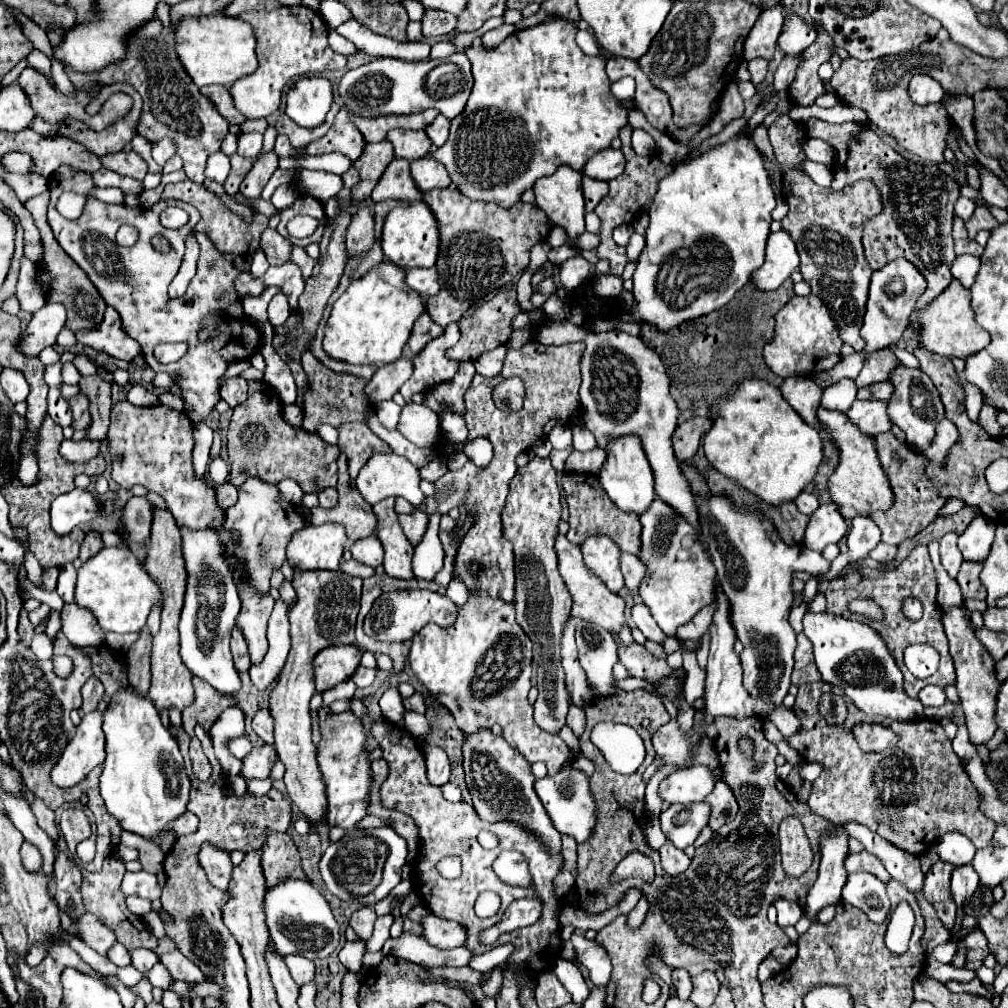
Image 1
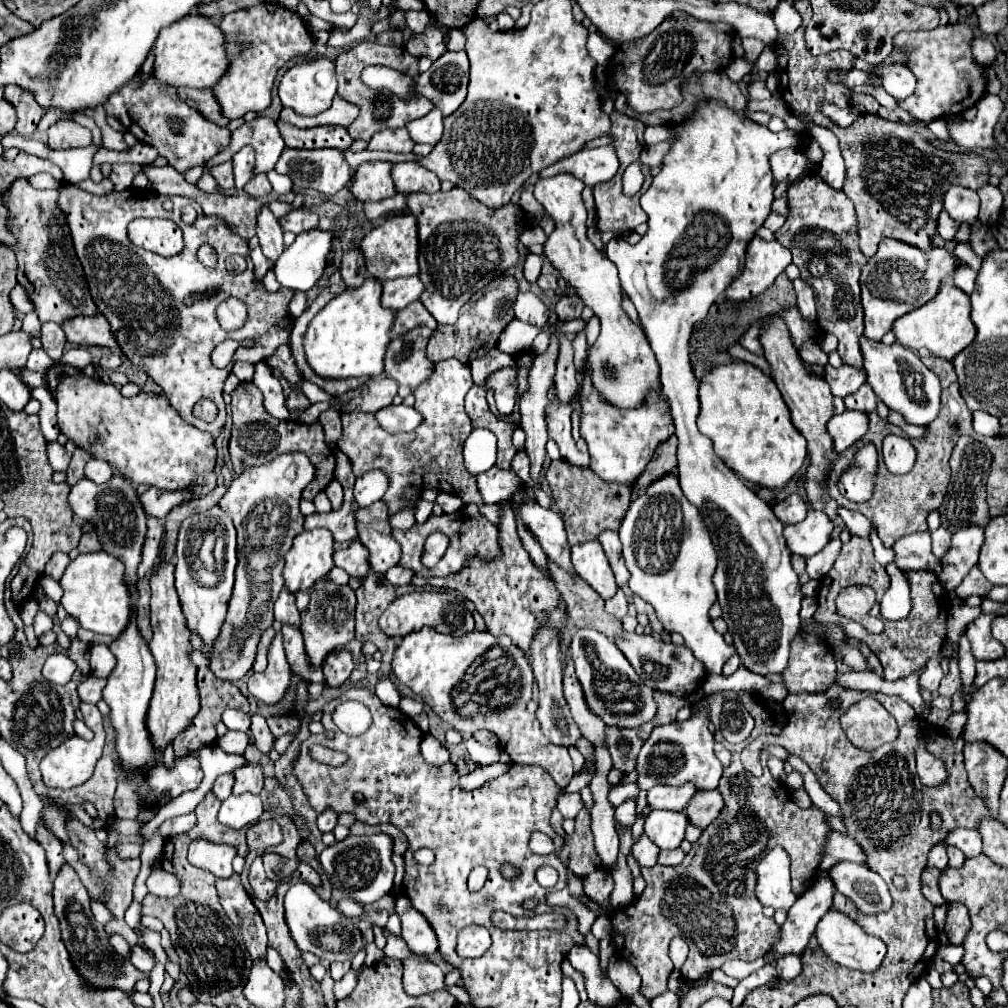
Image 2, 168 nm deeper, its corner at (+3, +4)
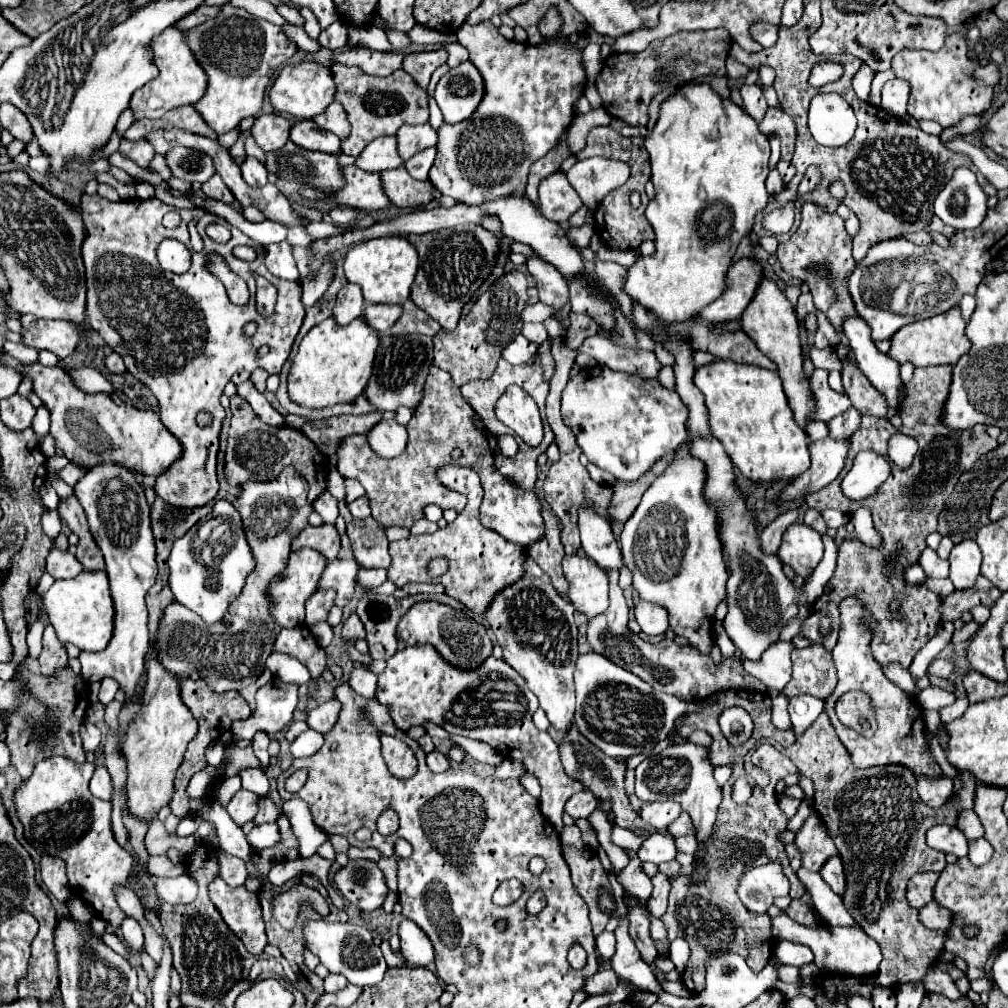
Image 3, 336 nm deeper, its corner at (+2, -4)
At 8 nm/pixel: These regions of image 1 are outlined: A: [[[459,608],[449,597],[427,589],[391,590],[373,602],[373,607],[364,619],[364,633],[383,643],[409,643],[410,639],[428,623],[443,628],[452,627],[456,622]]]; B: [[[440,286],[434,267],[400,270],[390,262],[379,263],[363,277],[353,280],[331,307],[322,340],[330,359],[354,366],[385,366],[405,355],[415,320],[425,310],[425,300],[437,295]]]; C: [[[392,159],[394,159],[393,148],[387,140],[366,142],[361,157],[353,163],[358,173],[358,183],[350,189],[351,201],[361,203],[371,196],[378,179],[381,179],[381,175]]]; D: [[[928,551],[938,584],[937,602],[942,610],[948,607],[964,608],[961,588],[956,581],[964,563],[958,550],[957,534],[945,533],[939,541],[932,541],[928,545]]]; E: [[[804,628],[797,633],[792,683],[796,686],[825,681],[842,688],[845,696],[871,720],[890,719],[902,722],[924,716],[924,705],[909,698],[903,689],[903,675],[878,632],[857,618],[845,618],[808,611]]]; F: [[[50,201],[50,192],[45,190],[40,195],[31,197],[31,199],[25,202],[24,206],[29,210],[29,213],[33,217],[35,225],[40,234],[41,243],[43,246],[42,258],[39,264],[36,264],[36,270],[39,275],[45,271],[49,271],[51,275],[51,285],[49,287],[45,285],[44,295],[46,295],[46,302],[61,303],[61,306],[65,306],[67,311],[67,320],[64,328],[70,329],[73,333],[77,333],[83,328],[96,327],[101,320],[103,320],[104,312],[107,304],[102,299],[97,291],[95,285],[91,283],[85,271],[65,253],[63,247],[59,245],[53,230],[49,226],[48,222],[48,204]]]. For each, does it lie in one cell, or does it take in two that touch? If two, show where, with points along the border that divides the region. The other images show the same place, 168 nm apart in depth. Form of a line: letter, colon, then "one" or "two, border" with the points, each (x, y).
A: one
B: two, border (405, 270), (404, 282), (421, 297), (425, 298)
C: one
D: two, border (938, 541), (940, 562), (947, 574), (955, 579)
E: two, border (801, 633), (806, 636), (812, 646), (813, 658), (822, 679)
F: one

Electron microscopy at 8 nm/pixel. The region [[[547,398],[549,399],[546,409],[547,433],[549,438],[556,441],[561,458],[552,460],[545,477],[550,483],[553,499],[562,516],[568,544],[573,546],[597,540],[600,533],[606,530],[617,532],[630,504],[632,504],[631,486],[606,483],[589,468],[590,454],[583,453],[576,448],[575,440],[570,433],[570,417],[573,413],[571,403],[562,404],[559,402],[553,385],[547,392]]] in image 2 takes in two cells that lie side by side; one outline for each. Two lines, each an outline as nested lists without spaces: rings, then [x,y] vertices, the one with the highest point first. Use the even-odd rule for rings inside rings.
[[[551,386],[547,392],[549,399],[546,409],[546,424],[549,438],[553,438],[558,445],[561,459],[565,459],[567,463],[574,464],[582,468],[589,468],[591,458],[590,454],[579,451],[576,448],[576,443],[572,437],[571,420],[572,405],[571,403],[562,404],[557,398],[555,386]]]
[[[561,458],[552,460],[545,475],[562,516],[570,546],[597,540],[600,533],[606,530],[618,531],[632,504],[631,486],[606,483],[592,469],[575,466]]]

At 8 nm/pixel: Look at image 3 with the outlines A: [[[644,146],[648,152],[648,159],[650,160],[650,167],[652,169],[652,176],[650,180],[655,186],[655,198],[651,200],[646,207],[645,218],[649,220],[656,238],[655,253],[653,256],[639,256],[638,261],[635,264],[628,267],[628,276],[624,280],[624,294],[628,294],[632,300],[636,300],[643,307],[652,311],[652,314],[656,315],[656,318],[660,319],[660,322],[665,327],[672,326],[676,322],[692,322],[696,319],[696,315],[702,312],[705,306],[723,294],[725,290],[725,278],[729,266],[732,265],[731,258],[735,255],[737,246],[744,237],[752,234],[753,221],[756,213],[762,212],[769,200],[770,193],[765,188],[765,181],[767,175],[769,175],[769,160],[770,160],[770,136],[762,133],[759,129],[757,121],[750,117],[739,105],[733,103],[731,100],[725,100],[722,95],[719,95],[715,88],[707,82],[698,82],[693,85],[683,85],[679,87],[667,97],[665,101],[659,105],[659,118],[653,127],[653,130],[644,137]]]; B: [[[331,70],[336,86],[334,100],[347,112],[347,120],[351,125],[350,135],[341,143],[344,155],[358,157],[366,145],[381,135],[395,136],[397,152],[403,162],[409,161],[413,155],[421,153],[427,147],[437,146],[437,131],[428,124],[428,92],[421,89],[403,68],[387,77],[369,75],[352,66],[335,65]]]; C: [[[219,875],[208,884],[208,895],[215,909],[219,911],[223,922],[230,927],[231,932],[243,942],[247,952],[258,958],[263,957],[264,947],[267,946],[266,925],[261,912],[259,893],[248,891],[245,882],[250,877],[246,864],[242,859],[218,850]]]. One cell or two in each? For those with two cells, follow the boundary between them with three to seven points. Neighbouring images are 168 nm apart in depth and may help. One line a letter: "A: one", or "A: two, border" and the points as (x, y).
A: one
B: two, border (427, 124), (406, 123), (394, 135)
C: two, border (218, 876), (230, 886), (244, 886)

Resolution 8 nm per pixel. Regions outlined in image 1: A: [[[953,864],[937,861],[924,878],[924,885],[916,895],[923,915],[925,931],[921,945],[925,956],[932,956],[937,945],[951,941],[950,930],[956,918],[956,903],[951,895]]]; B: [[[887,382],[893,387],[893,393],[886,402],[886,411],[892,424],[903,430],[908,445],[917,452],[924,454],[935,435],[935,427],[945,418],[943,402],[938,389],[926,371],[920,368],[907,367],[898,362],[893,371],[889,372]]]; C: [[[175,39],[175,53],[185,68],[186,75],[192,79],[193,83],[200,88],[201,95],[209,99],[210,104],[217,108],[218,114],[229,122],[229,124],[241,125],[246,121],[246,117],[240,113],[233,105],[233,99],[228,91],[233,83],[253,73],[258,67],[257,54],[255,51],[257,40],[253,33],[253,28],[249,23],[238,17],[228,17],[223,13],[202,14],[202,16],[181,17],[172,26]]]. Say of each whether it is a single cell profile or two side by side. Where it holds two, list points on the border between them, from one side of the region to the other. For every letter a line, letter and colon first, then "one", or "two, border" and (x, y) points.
A: two, border (922, 889), (923, 896), (934, 908), (937, 917), (949, 930)
B: one
C: two, border (227, 87), (222, 84), (206, 84), (200, 88)

